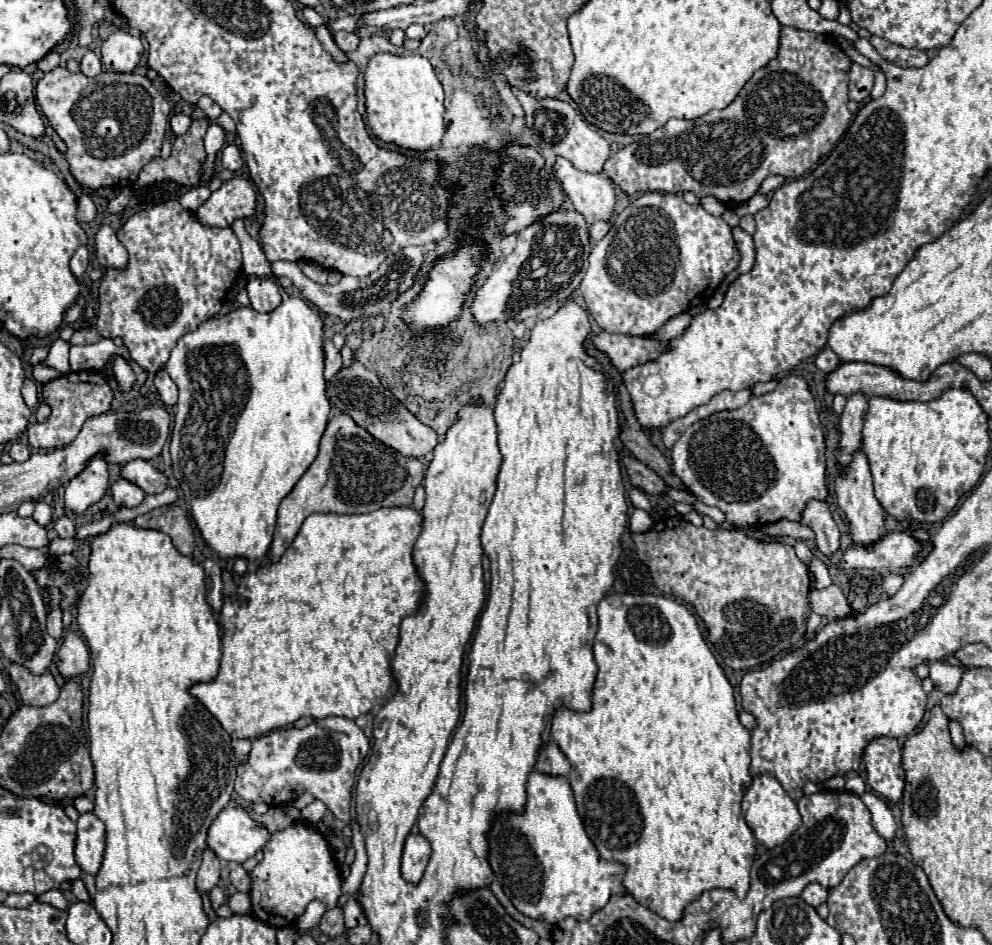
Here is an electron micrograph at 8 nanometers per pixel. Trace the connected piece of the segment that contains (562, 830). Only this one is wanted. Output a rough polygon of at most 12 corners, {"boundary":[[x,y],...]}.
{"boundary":[[533,771],[527,805],[489,833],[515,907],[555,925],[623,895],[565,777]]}

